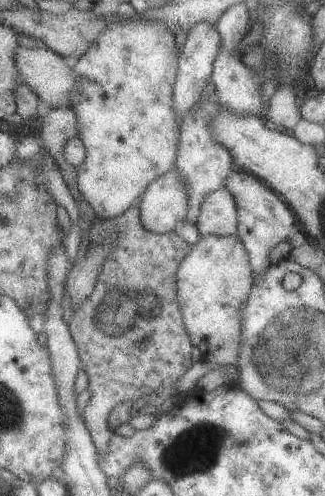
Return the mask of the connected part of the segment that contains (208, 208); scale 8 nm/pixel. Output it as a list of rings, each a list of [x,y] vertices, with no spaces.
[[[223,186],[202,200],[197,222],[202,236],[234,236],[237,234],[238,209],[231,192]]]

